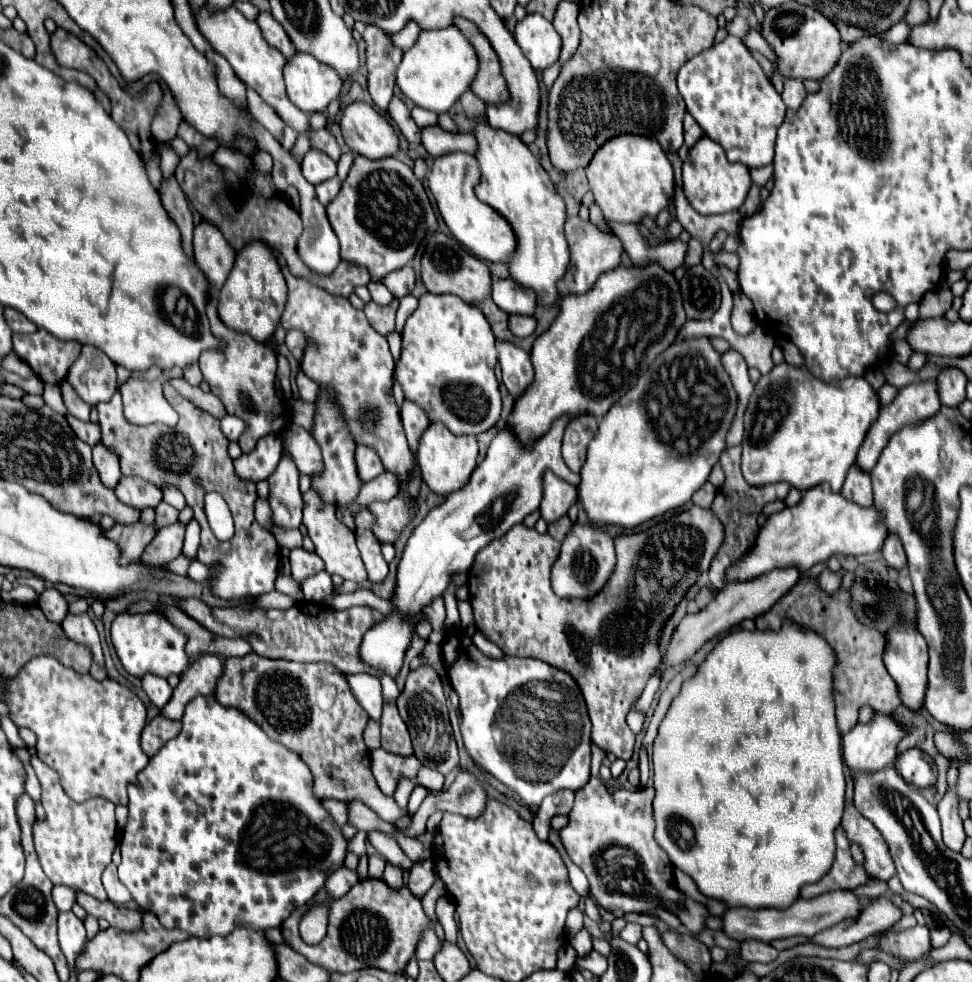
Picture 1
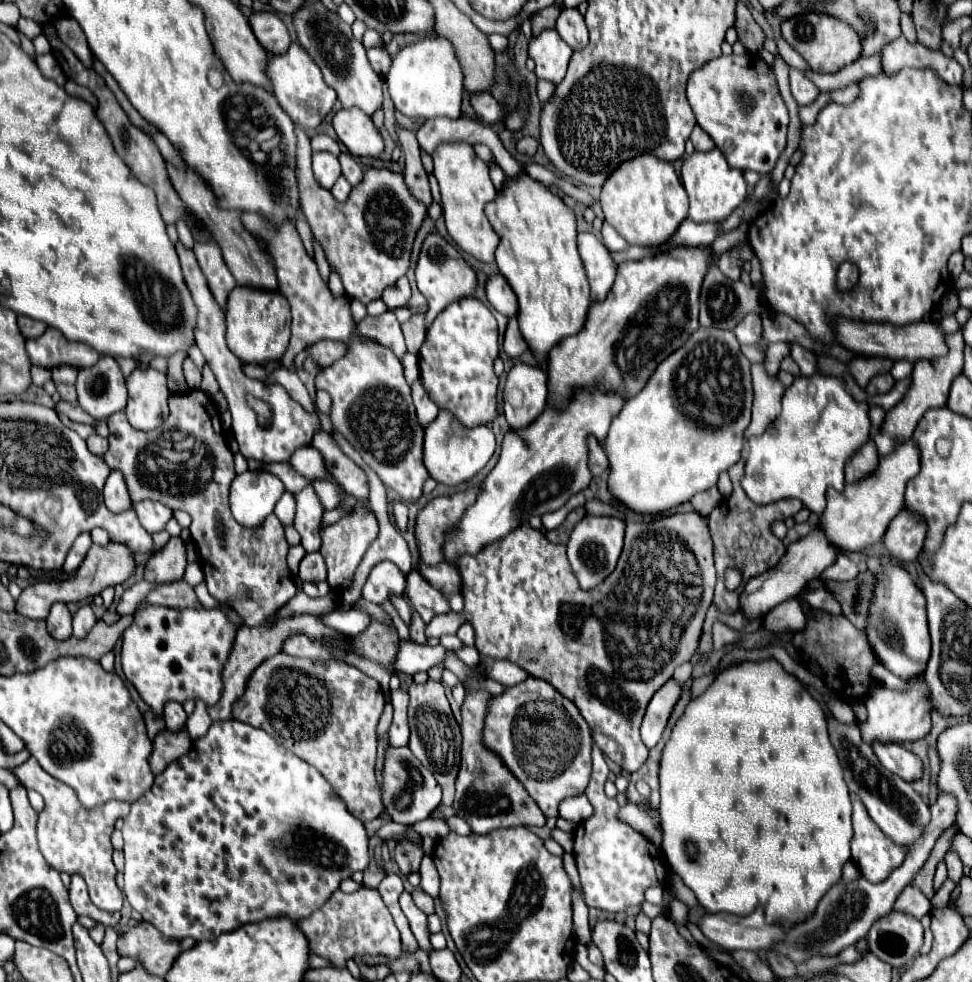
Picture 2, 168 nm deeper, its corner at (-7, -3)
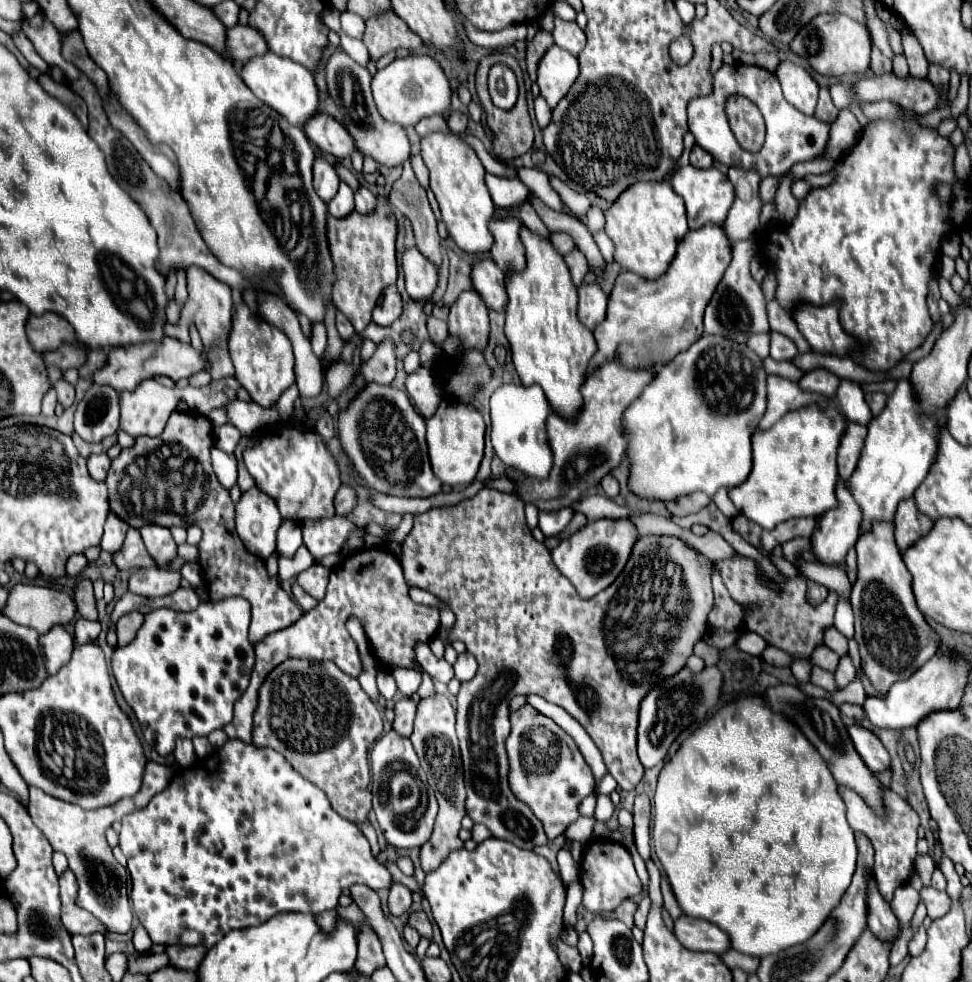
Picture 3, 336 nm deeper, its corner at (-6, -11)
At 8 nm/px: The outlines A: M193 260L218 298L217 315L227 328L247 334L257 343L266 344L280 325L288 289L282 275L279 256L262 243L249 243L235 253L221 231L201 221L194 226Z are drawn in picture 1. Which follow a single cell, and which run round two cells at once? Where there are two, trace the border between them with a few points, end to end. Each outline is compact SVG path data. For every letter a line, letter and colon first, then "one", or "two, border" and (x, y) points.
A: two, border (236, 253), (232, 267), (217, 293)

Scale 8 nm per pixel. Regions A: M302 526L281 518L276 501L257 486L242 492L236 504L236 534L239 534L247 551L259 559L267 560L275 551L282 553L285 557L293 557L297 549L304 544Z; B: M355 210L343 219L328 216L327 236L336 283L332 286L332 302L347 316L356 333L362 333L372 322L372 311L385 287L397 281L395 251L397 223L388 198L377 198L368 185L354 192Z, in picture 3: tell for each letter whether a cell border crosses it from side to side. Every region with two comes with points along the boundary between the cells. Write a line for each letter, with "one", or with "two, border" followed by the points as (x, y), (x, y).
A: two, border (283, 519), (276, 533), (275, 546), (277, 550)
B: two, border (377, 198), (373, 211), (365, 214), (354, 211)

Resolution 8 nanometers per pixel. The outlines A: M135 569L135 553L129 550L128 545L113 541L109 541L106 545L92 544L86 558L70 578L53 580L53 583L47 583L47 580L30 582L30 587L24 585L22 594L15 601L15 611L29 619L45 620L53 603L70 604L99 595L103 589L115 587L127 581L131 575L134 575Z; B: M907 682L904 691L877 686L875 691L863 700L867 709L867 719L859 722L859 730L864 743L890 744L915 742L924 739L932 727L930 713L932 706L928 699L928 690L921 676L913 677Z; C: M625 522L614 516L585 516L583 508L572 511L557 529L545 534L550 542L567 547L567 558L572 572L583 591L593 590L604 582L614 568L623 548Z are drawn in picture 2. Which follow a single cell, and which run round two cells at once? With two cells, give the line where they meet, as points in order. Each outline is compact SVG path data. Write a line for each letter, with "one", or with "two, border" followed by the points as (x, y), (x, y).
A: one
B: one
C: two, border (584, 515), (574, 525), (566, 545)

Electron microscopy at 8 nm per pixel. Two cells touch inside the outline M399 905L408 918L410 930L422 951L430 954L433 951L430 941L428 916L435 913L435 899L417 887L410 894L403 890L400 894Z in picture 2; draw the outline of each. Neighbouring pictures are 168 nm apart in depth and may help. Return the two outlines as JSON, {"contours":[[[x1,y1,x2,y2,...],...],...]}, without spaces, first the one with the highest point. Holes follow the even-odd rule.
{"contours":[[[417,887,412,891,413,903,423,911,426,916,433,915,435,913,435,899,425,893,421,887]],[[403,890,403,893,400,894,399,905,404,916,408,918,410,930,416,938,419,948,430,954,433,948,430,941,428,916,413,903,412,894,408,891]]]}

